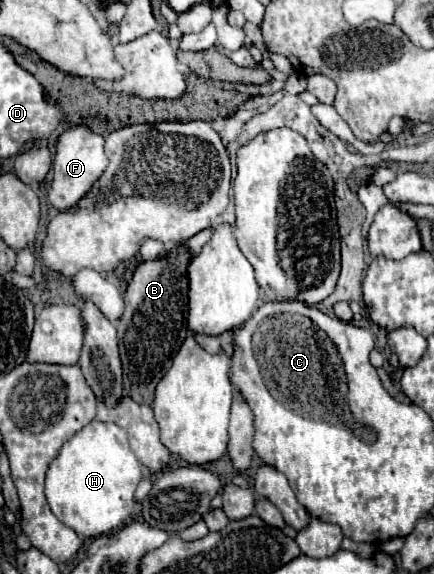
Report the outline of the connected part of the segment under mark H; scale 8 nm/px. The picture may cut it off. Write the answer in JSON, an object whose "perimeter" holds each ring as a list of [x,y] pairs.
{"perimeter":[[[93,420],[69,438],[49,462],[45,496],[51,512],[77,534],[101,536],[119,530],[135,508],[133,494],[141,480],[141,464],[129,448],[125,430],[113,422]]]}

